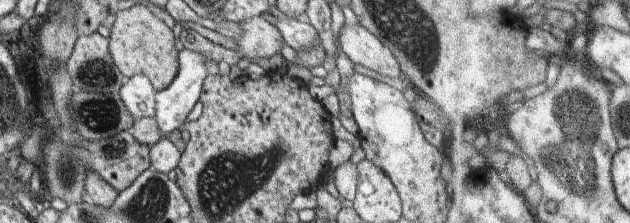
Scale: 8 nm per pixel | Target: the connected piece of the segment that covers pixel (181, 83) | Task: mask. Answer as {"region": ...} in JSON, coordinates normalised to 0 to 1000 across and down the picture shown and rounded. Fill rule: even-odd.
{"region":[[[292,215],[283,242],[283,327],[278,354],[259,404],[252,404],[246,426],[246,534],[252,578],[259,587],[260,614],[270,592],[284,578],[290,552],[295,552],[297,516],[303,507],[310,462],[317,448],[321,381],[330,341],[325,283],[332,274],[325,247]]]}

